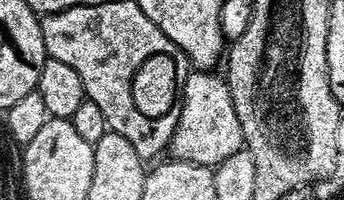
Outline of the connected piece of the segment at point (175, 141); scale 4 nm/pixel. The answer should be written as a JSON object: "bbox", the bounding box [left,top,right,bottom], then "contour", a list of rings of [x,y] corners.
{"bbox":[167,70,244,168],"contour":[[[192,70],[184,79],[178,126],[174,126],[172,141],[167,147],[171,159],[212,168],[244,148],[242,126],[238,126],[238,114],[234,114],[234,98],[230,98],[228,81],[223,75],[216,74],[212,70]]]}

